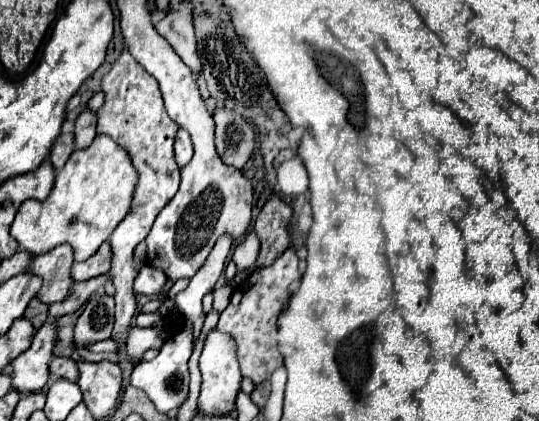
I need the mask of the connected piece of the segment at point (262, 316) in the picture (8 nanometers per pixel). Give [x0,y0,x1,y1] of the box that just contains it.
[217,247,299,385]

